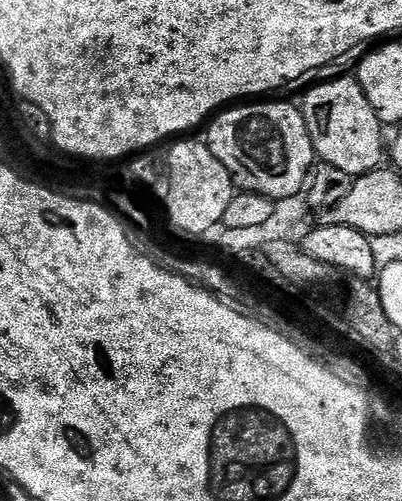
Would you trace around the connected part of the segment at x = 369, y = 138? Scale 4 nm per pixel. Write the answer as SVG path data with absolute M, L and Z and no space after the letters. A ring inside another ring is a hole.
M342 76L339 80L326 80L307 90L300 107L312 138L314 155L321 163L336 166L336 170L344 170L344 174L355 178L375 172L383 163L384 125L376 118L376 110L372 110L368 98L364 98L357 79Z

